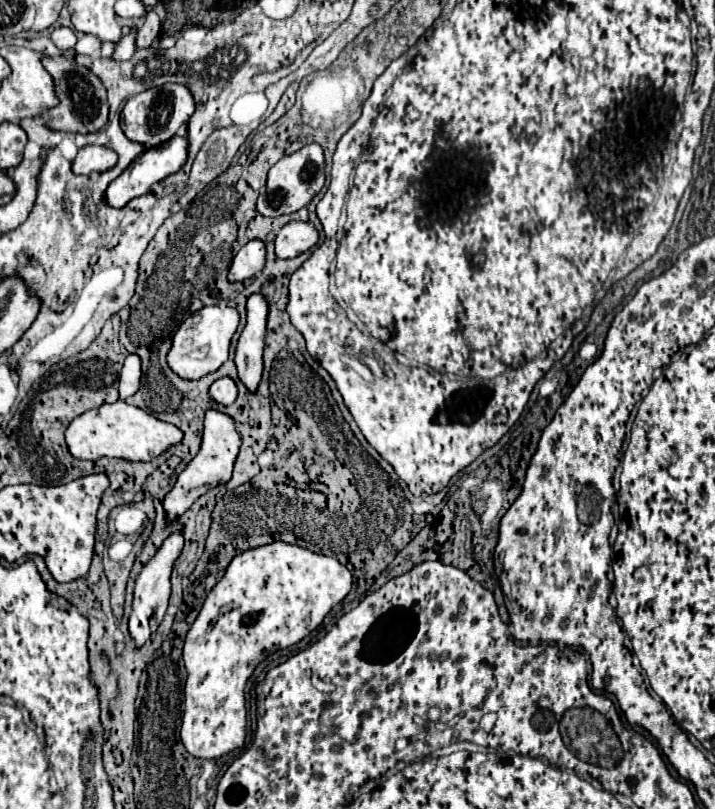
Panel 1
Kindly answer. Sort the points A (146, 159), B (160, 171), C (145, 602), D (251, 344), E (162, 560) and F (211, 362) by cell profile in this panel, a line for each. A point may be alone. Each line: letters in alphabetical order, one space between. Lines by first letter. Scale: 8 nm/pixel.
A B
C E
D
F

